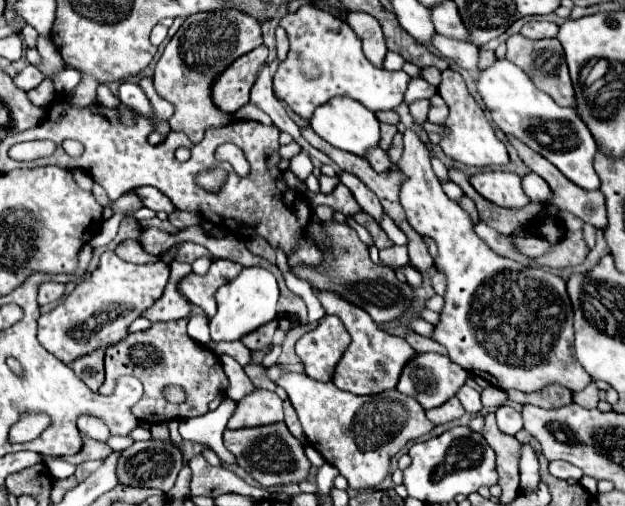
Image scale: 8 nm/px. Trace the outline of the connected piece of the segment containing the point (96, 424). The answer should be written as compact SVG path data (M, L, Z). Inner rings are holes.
M80 415L78 417L78 429L98 441L106 441L110 437L110 431L106 427L106 423L102 423L102 419L94 417L94 415Z

